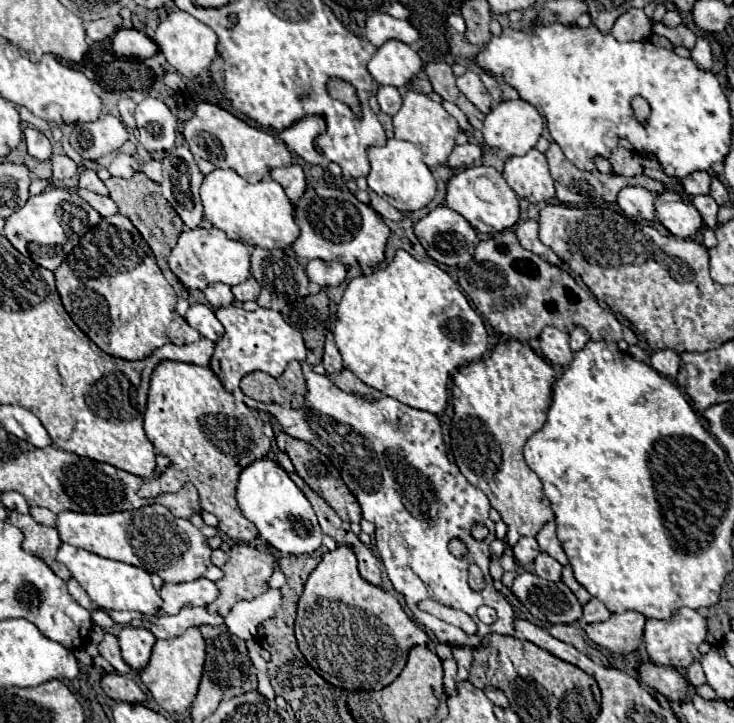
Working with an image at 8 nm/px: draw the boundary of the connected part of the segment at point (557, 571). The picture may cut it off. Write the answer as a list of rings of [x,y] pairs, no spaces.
[[[538,554],[538,558],[534,560],[534,568],[536,568],[536,574],[544,580],[552,580],[552,582],[560,582],[560,574],[562,574],[562,566],[550,558],[548,554]]]

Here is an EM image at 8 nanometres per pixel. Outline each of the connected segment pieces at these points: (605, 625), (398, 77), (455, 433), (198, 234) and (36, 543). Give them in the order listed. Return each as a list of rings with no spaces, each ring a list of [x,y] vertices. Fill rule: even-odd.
[[[626,610],[620,614],[612,614],[604,622],[586,624],[584,632],[594,644],[602,648],[608,648],[616,654],[630,654],[642,642],[644,624],[646,624],[646,618],[640,612]]]
[[[388,40],[368,62],[368,72],[378,84],[402,88],[422,68],[420,56],[400,40]]]
[[[520,340],[500,342],[492,354],[484,360],[470,362],[454,372],[452,376],[452,428],[450,428],[450,448],[454,462],[462,476],[476,488],[480,488],[494,510],[498,510],[502,522],[508,526],[508,544],[514,546],[522,536],[536,536],[540,528],[554,518],[548,498],[542,492],[542,482],[526,466],[522,456],[524,442],[544,426],[546,412],[552,402],[554,368],[538,356],[528,344]]]
[[[192,228],[184,230],[178,236],[178,242],[170,252],[168,266],[188,290],[204,290],[208,284],[214,282],[236,286],[250,276],[250,250],[246,244],[230,240],[218,228],[212,228],[212,232],[206,228]]]
[[[8,512],[8,522],[22,530],[22,534],[24,534],[22,548],[28,554],[44,560],[54,570],[54,574],[60,576],[62,580],[70,580],[72,574],[68,572],[68,568],[64,568],[64,564],[56,562],[56,552],[60,548],[60,538],[58,538],[56,528],[38,524],[32,516],[24,516],[18,512]]]

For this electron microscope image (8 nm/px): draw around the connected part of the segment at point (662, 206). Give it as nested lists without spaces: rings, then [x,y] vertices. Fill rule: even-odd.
[[[664,190],[654,198],[656,208],[656,220],[670,230],[672,236],[678,238],[690,238],[702,228],[702,218],[694,204],[686,198],[680,198],[680,194]]]

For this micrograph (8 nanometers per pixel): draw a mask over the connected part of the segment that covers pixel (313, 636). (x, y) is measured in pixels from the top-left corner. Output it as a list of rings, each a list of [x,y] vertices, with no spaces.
[[[338,546],[336,550],[326,552],[322,562],[306,580],[304,592],[298,600],[294,632],[300,652],[304,654],[308,664],[326,682],[346,690],[382,690],[400,676],[402,668],[406,666],[410,648],[416,644],[428,644],[426,632],[406,616],[400,602],[392,594],[360,578],[357,558],[348,546]]]

